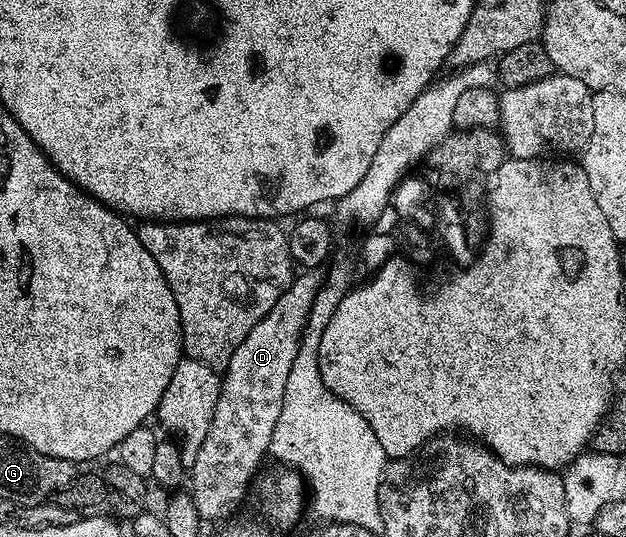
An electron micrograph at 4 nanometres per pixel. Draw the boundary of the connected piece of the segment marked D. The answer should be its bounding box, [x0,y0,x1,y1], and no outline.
[189,269,325,521]

